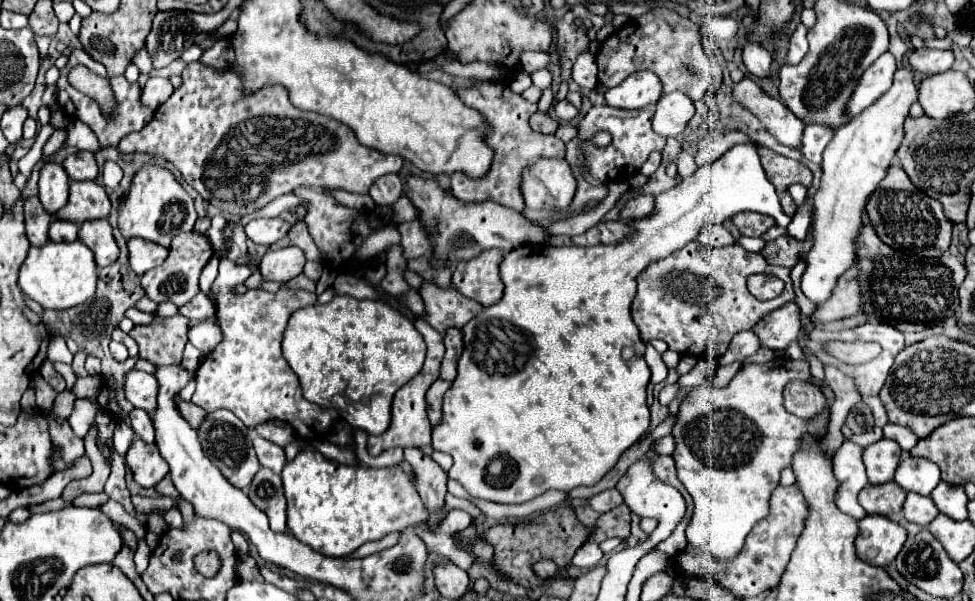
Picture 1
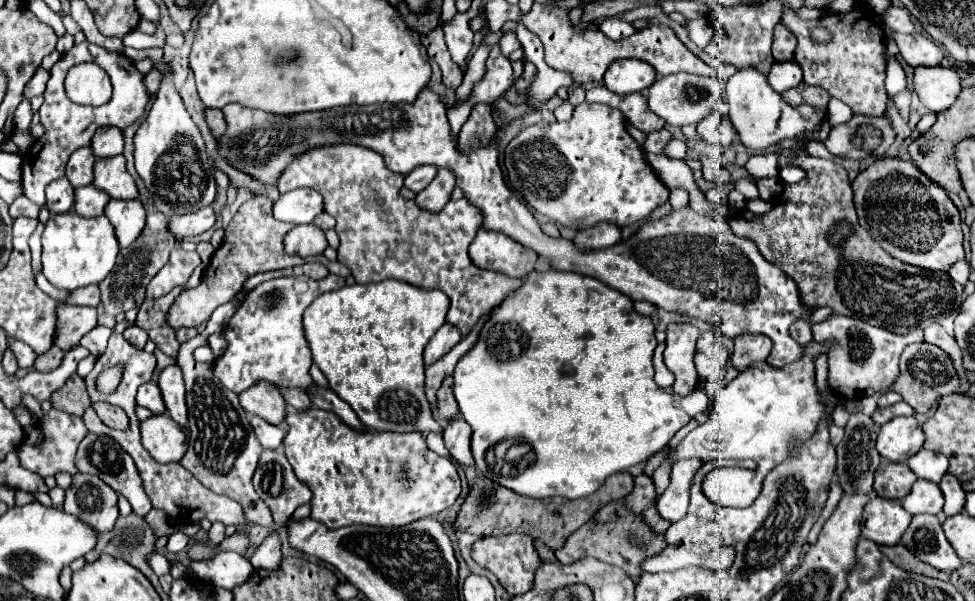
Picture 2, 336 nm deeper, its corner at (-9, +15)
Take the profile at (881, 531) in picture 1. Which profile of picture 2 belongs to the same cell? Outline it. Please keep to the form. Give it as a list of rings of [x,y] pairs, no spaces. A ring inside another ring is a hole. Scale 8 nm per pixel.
[[[872,498],[864,506],[862,536],[878,546],[894,546],[910,526],[912,514],[902,508],[900,500]]]

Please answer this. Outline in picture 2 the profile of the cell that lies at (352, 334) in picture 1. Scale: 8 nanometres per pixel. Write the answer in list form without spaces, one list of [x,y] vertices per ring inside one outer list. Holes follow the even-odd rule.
[[[382,280],[374,284],[344,286],[320,294],[304,312],[304,338],[312,352],[314,364],[326,376],[330,388],[346,400],[362,424],[376,430],[392,432],[442,432],[432,418],[430,404],[424,398],[424,362],[422,352],[428,340],[444,324],[450,300],[442,292],[426,292],[400,280]]]

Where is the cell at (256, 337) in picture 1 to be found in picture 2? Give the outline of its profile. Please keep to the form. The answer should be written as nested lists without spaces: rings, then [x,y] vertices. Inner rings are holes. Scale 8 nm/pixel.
[[[328,274],[322,280],[310,280],[306,276],[300,278],[274,278],[256,286],[256,290],[248,292],[240,308],[230,318],[224,338],[228,348],[224,354],[214,362],[214,376],[230,388],[232,392],[240,394],[250,386],[266,380],[280,388],[300,388],[306,390],[314,384],[310,376],[312,356],[302,332],[302,312],[312,304],[312,300],[328,290],[338,290],[344,286],[344,278],[336,274]]]

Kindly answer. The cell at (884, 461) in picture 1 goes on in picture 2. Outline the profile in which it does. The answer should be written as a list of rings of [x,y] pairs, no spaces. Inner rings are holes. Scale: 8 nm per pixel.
[[[912,416],[894,418],[882,424],[876,440],[876,448],[882,458],[890,462],[908,462],[924,444],[924,432]]]

